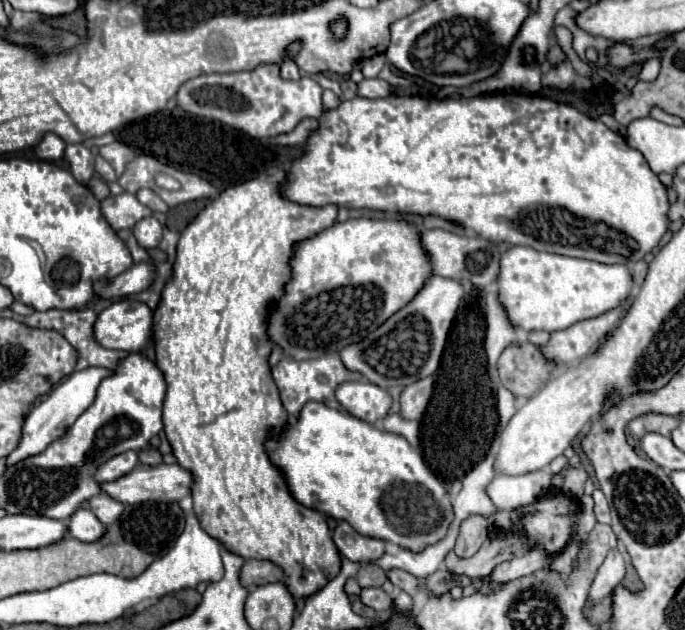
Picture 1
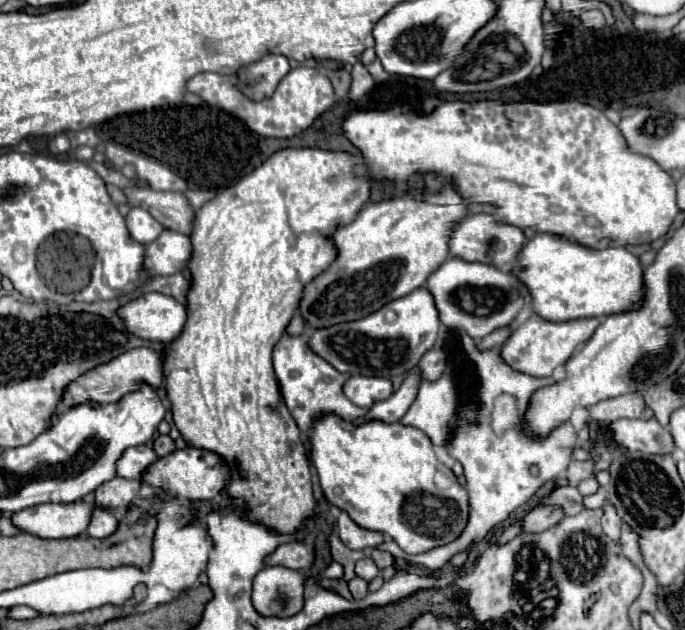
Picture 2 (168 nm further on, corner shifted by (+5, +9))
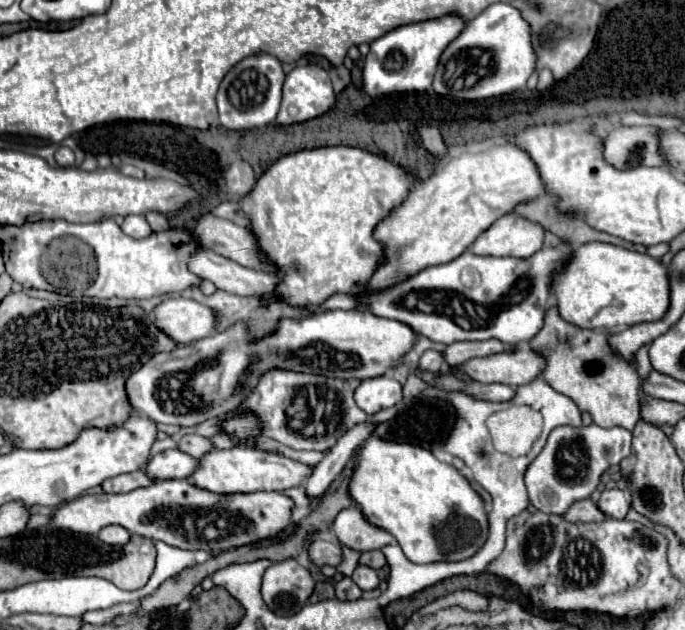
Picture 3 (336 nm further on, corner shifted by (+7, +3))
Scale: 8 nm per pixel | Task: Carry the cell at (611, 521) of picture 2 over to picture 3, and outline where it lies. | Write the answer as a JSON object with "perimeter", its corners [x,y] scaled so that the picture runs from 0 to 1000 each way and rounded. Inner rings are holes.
{"perimeter":[[[907,776],[880,779],[872,802],[877,805],[877,811],[883,811],[895,824],[909,824],[918,811],[918,792],[915,792],[912,779],[907,779]]]}

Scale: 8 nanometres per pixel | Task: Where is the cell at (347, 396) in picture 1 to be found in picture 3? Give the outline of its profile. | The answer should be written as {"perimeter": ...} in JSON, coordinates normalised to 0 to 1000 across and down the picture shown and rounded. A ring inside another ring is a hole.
{"perimeter":[[[568,595],[533,602],[518,621],[518,640],[536,659],[545,659],[565,646],[577,646],[585,640],[585,633],[588,633],[588,614]]]}

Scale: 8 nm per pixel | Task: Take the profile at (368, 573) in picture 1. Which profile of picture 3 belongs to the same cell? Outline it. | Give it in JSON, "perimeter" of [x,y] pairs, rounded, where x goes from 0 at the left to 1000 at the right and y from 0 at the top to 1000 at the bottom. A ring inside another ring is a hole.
{"perimeter":[[[524,897],[524,900],[515,906],[512,919],[515,919],[530,938],[542,938],[542,935],[547,935],[547,932],[553,929],[553,916],[550,916],[547,903],[542,903],[542,900],[527,900],[527,897]]]}

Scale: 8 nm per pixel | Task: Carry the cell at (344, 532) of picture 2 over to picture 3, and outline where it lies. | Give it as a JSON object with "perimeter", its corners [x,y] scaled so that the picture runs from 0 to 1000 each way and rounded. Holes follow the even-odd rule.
{"perimeter":[[[524,805],[501,808],[489,821],[483,840],[498,865],[518,871],[518,875],[559,871],[562,865],[577,859],[577,852],[568,843],[539,830],[539,824],[527,814]]]}

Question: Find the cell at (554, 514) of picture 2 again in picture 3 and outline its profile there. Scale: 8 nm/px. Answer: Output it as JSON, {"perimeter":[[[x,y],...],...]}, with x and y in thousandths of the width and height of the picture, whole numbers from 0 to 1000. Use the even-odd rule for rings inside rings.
{"perimeter":[[[854,792],[839,798],[828,814],[825,824],[831,827],[851,827],[851,830],[872,830],[872,827],[883,827],[886,817],[872,805],[872,798],[866,792]]]}

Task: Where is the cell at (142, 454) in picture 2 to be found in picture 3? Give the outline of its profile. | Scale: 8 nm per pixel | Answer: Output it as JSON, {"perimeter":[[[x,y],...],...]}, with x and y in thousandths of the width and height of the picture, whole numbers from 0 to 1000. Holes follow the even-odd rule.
{"perimeter":[[[244,713],[212,738],[212,751],[220,760],[273,760],[288,744],[291,729],[264,713]]]}

